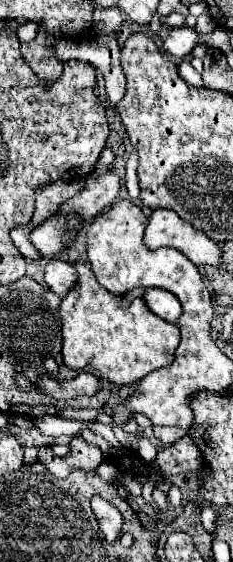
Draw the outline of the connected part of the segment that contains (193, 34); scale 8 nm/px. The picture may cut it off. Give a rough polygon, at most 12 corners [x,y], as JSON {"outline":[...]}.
{"outline":[[193,27],[171,29],[165,51],[179,59],[197,45]]}

